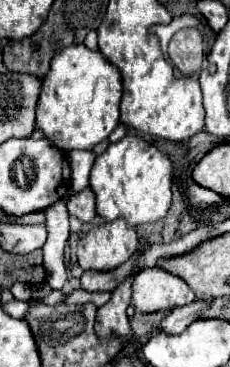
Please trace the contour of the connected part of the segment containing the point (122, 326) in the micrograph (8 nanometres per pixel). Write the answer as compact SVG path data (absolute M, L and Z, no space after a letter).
M136 273L128 275L126 281L122 281L114 291L112 297L106 305L102 305L98 309L96 315L96 333L98 337L122 337L122 339L132 339L132 331L130 331L130 323L126 317L126 309L132 297L132 283L134 283Z

